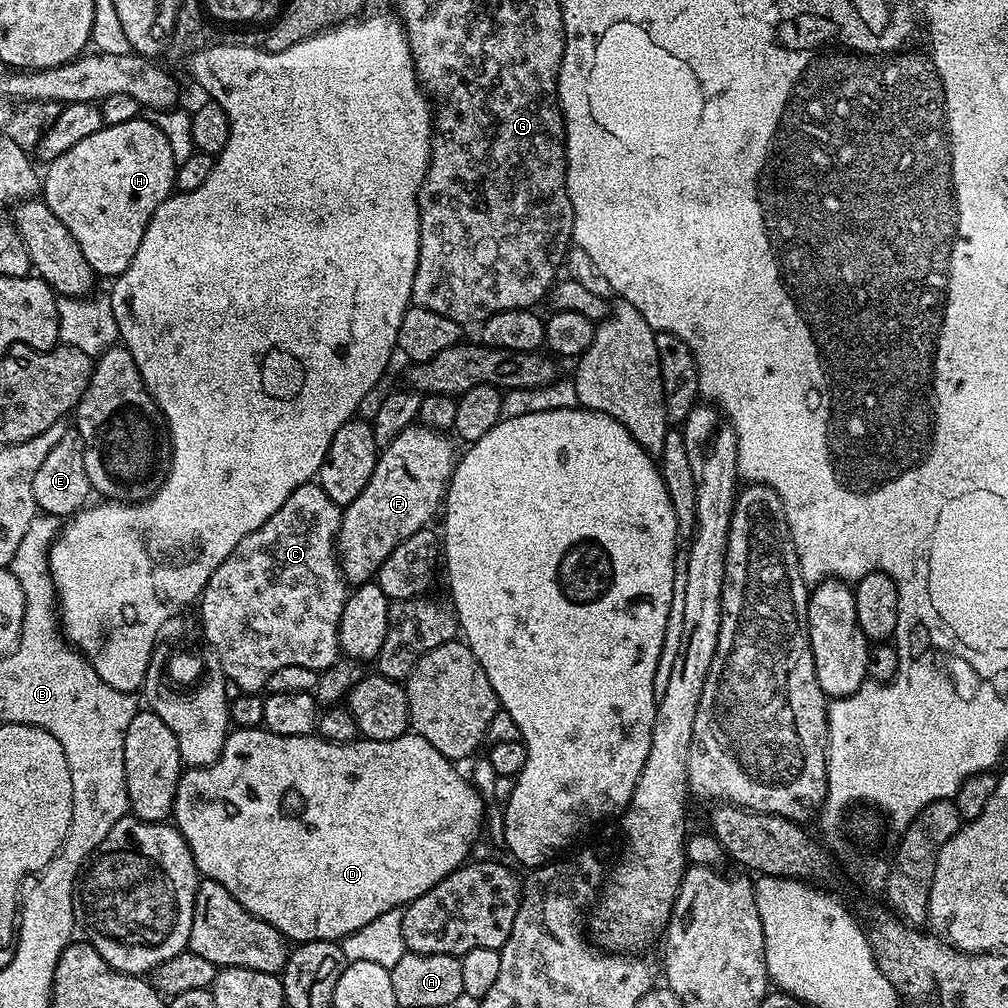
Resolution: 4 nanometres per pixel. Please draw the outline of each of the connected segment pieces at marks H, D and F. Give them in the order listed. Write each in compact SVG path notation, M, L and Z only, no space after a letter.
M151 119L118 122L118 126L105 126L98 130L98 134L82 138L78 146L70 146L66 154L47 165L48 173L44 172L42 176L42 199L50 206L58 222L62 222L62 226L74 234L74 242L82 246L82 254L86 254L86 262L90 262L97 277L115 278L124 273L134 254L138 254L142 234L146 234L146 226L154 210L158 210L158 206L173 195L176 166L170 142L166 142L166 134L162 134Z
M236 728L229 731L224 749L218 759L205 768L188 768L181 771L174 824L184 835L184 840L192 852L197 873L203 879L218 882L250 914L262 918L274 926L289 942L305 940L343 941L354 930L362 930L366 922L374 922L378 914L386 914L395 908L403 909L426 894L438 882L442 882L451 872L456 871L469 859L468 851L480 832L484 820L484 804L480 796L460 777L455 763L447 760L426 738L415 734L405 734L393 740L365 740L357 738L350 744L331 744L319 735L279 736L267 728Z
M413 426L402 430L398 438L379 449L374 474L370 474L370 482L366 482L362 494L358 494L358 498L354 498L354 502L350 502L343 509L340 532L336 535L336 554L349 585L369 583L399 543L404 542L416 531L427 529L435 516L437 519L448 495L448 484L452 480L452 470L458 459L457 453L452 453L451 442L444 436L447 435L435 428Z

